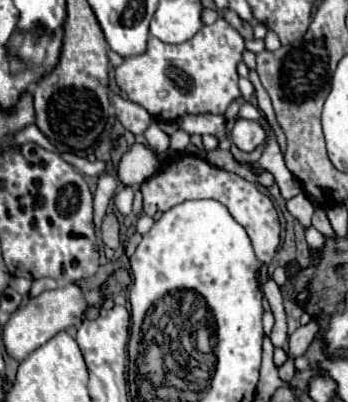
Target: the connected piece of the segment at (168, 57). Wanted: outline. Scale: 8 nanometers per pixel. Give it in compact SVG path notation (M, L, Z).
M218 18L182 44L162 44L150 38L146 54L124 58L116 68L116 84L128 100L146 108L156 120L178 120L184 114L202 112L218 114L226 112L228 104L240 96L236 66L244 52L244 38L226 20Z

